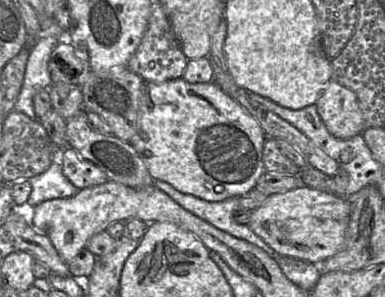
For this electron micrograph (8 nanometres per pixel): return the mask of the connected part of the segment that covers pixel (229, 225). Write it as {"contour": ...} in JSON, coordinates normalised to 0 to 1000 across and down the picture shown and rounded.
{"contour":[[[400,606],[400,620],[488,714],[613,801],[673,832],[712,872],[717,848],[673,801],[647,758],[621,754],[608,741],[605,717],[623,704],[621,663],[597,663],[571,680],[543,680],[470,650],[442,620],[416,606]]]}

